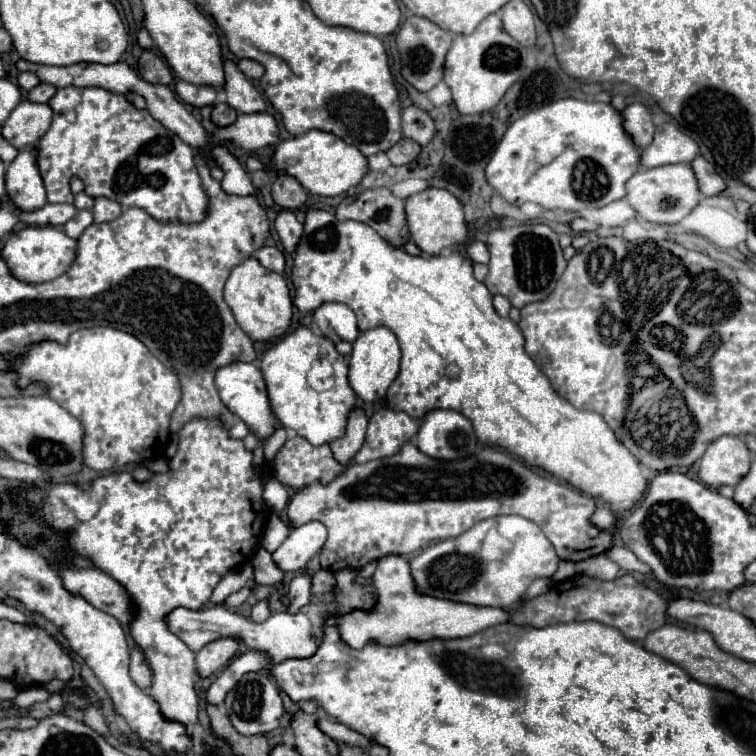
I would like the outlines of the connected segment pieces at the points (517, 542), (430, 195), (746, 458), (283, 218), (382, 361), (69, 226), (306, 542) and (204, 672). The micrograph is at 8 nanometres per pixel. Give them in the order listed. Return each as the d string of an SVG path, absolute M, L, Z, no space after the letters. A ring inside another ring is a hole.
M492 517L476 523L468 533L454 539L438 541L426 547L418 557L410 559L412 579L420 595L436 595L438 599L452 599L454 603L472 603L476 607L508 607L516 603L538 577L552 577L558 567L558 555L542 529L520 517ZM498 525L502 537L512 541L512 547L504 553L502 561L484 561L480 557L484 535L490 527Z
M424 189L406 201L406 217L408 217L408 231L410 239L426 253L426 255L438 255L444 247L462 245L468 241L468 225L464 221L462 205L460 201L448 193L446 189Z
M724 435L712 441L700 459L698 477L708 487L736 485L750 469L750 451L742 437Z
M282 211L278 213L276 217L276 231L280 235L280 241L282 241L282 247L288 251L288 253L296 253L296 247L300 243L300 235L302 235L302 225L298 223L296 215L292 211Z
M388 327L368 329L358 335L350 353L350 371L348 371L350 387L366 403L380 401L398 375L398 363L400 363L400 347L394 333Z
M78 211L66 225L64 225L64 233L72 239L78 239L82 235L82 231L92 225L94 219L92 219L92 213L90 211Z
M318 521L306 523L290 531L288 539L272 553L272 559L282 571L302 571L308 561L322 549L326 527Z
M216 639L202 647L202 651L196 653L196 667L200 677L208 677L214 671L228 665L228 661L238 651L238 639Z

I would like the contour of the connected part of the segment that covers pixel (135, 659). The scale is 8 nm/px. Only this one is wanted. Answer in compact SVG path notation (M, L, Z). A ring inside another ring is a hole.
M138 647L132 649L132 653L130 653L130 677L140 689L146 689L152 679L152 671L144 659L144 653L138 651Z

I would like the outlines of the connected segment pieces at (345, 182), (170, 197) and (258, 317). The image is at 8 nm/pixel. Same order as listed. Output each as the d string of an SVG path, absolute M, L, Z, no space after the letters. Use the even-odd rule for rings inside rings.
M312 129L304 133L302 137L292 137L282 141L268 167L268 171L288 171L308 193L322 195L322 197L334 197L342 195L348 189L356 187L360 179L366 173L366 157L352 145L346 145L342 139L338 139L332 133Z
M62 87L48 101L54 111L52 125L46 135L34 145L48 203L74 203L70 181L80 177L84 193L90 197L106 197L122 207L140 207L158 221L202 221L206 215L208 197L202 189L200 175L194 165L194 151L170 129L162 127L148 109L136 109L124 95L112 93L102 87Z
M246 259L242 265L232 269L224 287L224 301L232 309L236 323L252 341L268 343L276 337L282 337L290 327L292 299L288 285L282 275L264 269L256 259Z

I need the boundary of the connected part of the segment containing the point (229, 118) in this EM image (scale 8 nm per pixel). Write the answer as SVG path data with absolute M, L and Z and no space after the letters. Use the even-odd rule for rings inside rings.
M218 103L218 105L212 109L212 121L214 121L216 125L220 125L220 127L234 123L236 117L238 117L238 113L236 113L232 107L228 107L228 103Z

